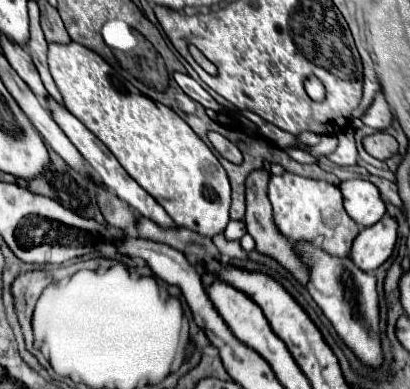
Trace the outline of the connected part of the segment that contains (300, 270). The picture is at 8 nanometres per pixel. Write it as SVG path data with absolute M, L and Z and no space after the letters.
M265 169L261 171L253 171L249 177L247 177L247 183L245 183L245 195L247 195L247 211L245 211L245 223L247 223L247 231L249 235L255 239L257 243L257 249L273 259L277 259L287 271L293 273L293 277L305 285L307 283L307 269L303 267L303 263L299 261L299 257L293 253L291 249L291 241L287 237L283 237L275 225L273 225L273 217L271 217L271 203L269 203L269 197L267 197L267 181L269 181L269 173Z

